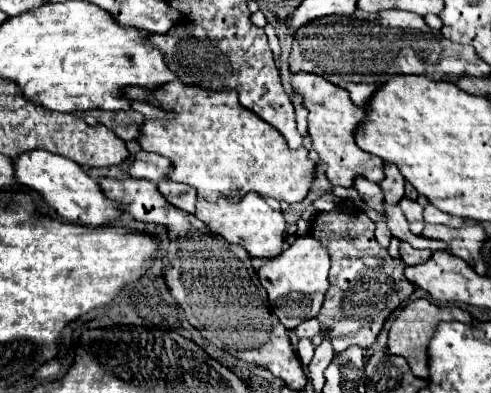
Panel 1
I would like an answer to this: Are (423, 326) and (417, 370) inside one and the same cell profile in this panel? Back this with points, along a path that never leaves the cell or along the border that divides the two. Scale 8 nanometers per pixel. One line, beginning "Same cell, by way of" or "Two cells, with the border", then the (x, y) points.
Same cell, by way of (421, 348)

